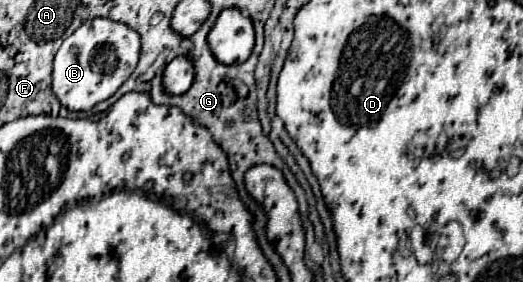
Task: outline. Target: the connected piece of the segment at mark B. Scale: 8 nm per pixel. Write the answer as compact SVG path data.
M94 18L84 22L72 36L68 36L54 58L52 72L52 92L68 110L90 110L102 100L108 100L134 72L140 58L140 34L122 22L114 22L108 18Z

